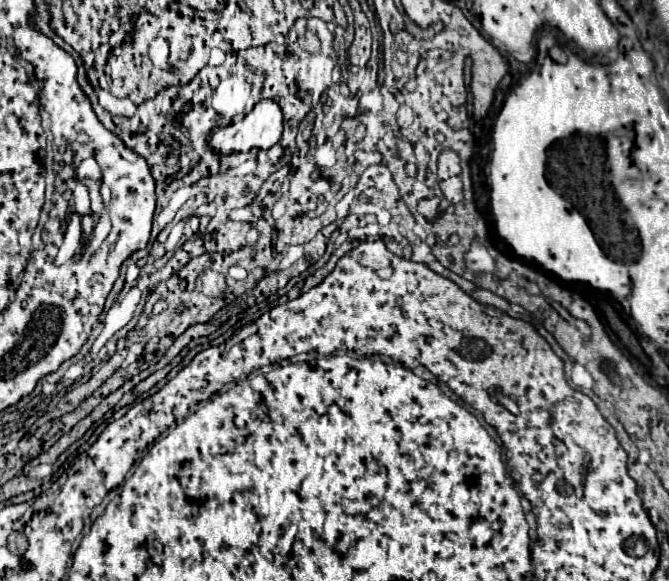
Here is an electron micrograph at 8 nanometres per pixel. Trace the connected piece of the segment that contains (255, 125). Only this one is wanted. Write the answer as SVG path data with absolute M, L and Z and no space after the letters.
M261 101L243 121L227 127L215 127L209 135L209 147L217 155L247 153L253 149L271 149L281 139L283 115L275 101Z

